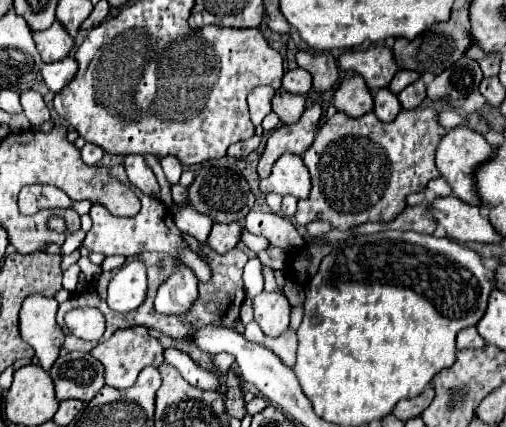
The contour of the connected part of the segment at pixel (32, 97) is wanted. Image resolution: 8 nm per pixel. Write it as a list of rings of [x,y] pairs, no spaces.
[[[23,90],[21,92],[21,106],[23,106],[23,114],[27,116],[27,120],[33,126],[39,126],[43,122],[49,120],[49,110],[43,102],[43,96],[35,90]]]

